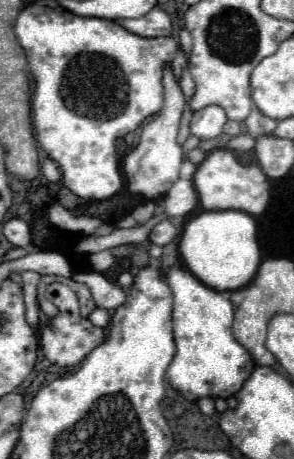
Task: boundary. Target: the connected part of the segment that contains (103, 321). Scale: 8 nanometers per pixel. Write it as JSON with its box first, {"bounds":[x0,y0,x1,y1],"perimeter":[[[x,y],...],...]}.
{"bounds":[89,309,111,327],"perimeter":[[[95,309],[91,315],[89,315],[89,321],[93,323],[93,325],[97,325],[97,327],[107,327],[109,325],[109,321],[111,321],[111,313],[107,311],[107,309]]]}

